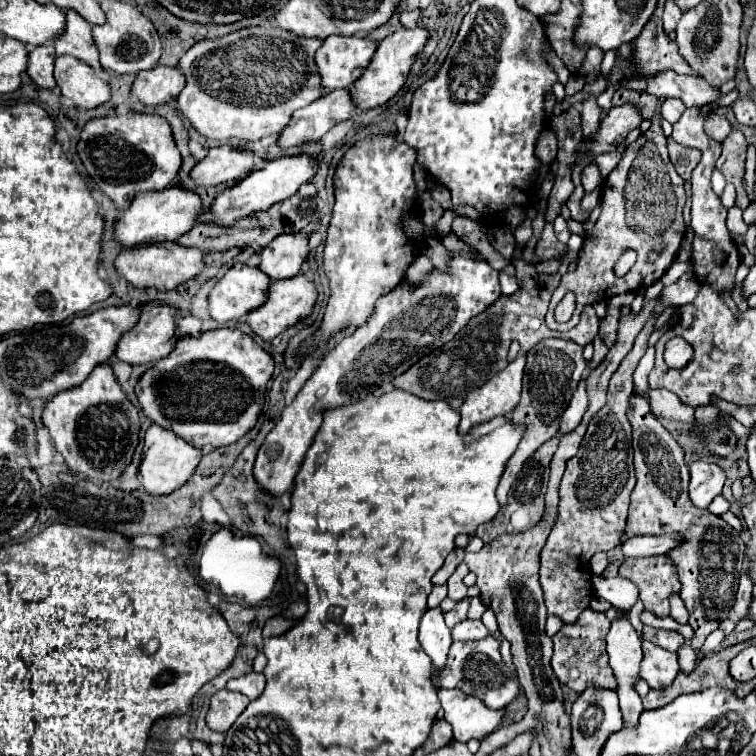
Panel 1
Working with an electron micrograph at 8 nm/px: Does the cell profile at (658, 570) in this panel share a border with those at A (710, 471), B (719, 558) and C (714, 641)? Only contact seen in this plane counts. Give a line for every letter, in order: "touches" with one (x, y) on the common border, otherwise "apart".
A: apart
B: touches (674, 572)
C: apart

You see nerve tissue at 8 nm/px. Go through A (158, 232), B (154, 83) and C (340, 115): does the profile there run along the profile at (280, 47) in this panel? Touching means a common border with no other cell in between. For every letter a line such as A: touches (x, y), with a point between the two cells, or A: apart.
A: apart
B: touches (184, 81)
C: touches (293, 112)

